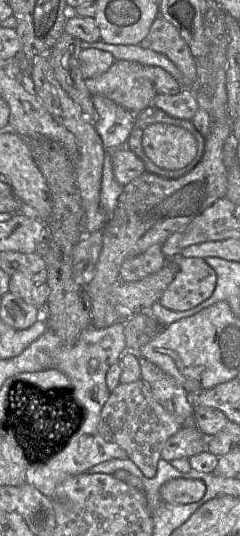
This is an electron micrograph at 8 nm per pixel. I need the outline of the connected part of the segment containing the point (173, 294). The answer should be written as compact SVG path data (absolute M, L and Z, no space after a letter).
M177 255L168 260L178 264L178 272L159 302L172 311L187 311L207 300L214 292L217 274L204 258Z

